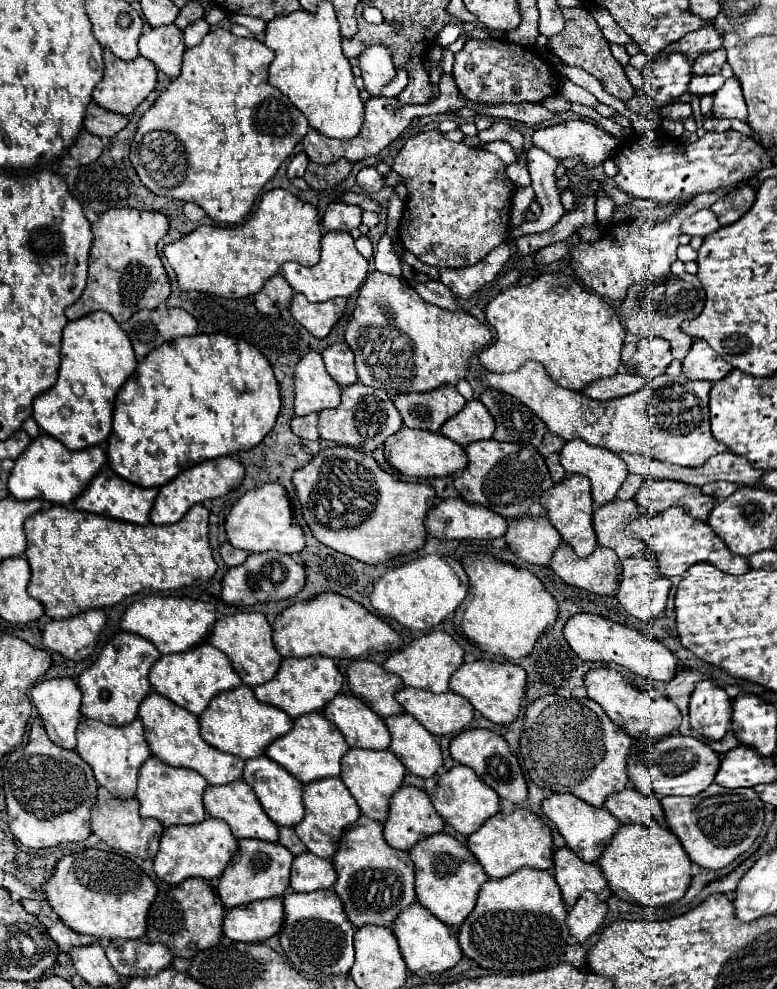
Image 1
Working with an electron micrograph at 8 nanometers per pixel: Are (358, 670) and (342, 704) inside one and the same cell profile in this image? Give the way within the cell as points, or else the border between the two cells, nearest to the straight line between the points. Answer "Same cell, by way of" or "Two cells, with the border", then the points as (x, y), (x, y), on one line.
Two cells, with the border (351, 693), (357, 699), (364, 701), (379, 717), (385, 720)

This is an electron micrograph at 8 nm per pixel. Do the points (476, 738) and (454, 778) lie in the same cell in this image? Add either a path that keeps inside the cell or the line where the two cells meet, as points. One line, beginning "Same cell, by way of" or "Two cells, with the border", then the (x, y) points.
Two cells, with the border (456, 762), (474, 769), (479, 779), (489, 785), (491, 789), (494, 789), (501, 799)

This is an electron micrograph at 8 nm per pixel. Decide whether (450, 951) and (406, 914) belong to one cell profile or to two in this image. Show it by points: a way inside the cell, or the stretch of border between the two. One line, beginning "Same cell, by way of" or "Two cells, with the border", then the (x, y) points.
Same cell, by way of (433, 927)

